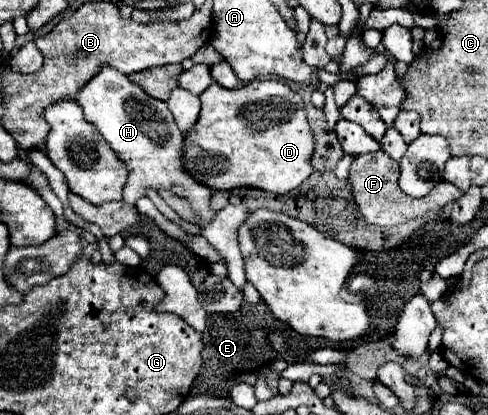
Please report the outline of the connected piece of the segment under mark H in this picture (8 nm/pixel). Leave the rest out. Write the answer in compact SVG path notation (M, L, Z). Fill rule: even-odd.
M104 67L104 71L100 71L94 79L90 79L80 89L80 95L76 97L76 101L82 105L86 121L96 127L96 131L114 149L116 157L124 163L124 167L128 171L128 181L124 185L124 201L128 205L134 205L142 195L146 195L148 189L156 189L156 191L158 189L170 189L176 195L180 195L182 199L188 199L188 203L192 203L192 207L196 209L196 213L202 215L204 225L212 221L214 211L210 209L210 189L206 185L198 183L184 169L184 163L180 159L184 155L184 133L176 127L174 117L172 117L172 113L170 113L170 109L168 109L168 105L164 101L152 99L150 95L146 95L144 91L140 91L140 87L136 87L134 83L130 83L126 75L120 75L118 71L112 71L110 67Z

